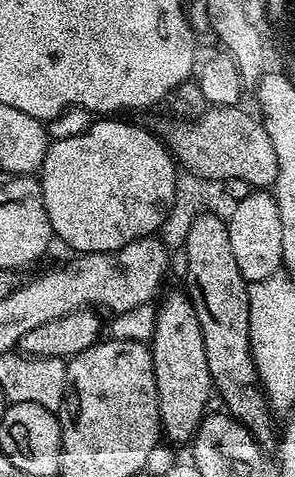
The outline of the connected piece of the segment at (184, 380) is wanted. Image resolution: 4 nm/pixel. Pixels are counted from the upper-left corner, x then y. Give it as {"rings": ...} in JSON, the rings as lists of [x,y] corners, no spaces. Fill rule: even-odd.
{"rings":[[[180,293],[169,294],[161,303],[156,303],[157,323],[151,339],[161,424],[164,437],[170,438],[170,443],[188,443],[192,439],[197,425],[210,409],[209,393],[212,395],[215,390],[213,377],[207,368],[207,348],[203,348],[199,316],[188,293]]]}

